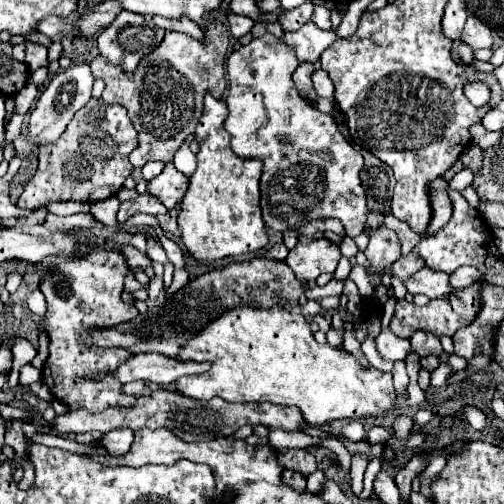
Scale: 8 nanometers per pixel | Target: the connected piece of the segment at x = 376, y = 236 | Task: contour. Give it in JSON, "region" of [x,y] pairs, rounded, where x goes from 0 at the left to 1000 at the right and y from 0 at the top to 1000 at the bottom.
{"region":[[[754,450],[734,462],[734,482],[722,498],[730,514],[730,542],[754,546],[762,534],[794,510],[794,478],[782,458]]]}

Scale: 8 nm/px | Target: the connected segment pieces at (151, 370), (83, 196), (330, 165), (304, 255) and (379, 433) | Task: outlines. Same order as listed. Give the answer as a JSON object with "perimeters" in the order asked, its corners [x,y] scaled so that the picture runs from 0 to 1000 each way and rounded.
{"perimeters":[[[[286,700],[286,704],[270,704],[254,720],[238,724],[234,736],[230,736],[230,752],[238,752],[238,760],[290,752],[290,756],[337,768],[337,764],[345,764],[365,744],[409,740],[417,732],[417,724],[421,720],[353,716],[345,708],[333,708],[333,704]]],[[[179,196],[171,212],[163,212],[147,236],[135,244],[127,268],[95,288],[79,292],[75,300],[75,339],[71,347],[52,363],[40,395],[32,399],[36,415],[75,415],[91,411],[103,399],[167,399],[167,403],[190,403],[214,391],[226,391],[234,375],[246,367],[246,355],[258,351],[262,327],[254,319],[254,308],[274,288],[274,264],[262,248],[262,240],[250,228],[250,212],[242,208],[210,208],[202,196]]],[[[524,69],[464,101],[448,121],[456,228],[444,256],[460,268],[468,308],[524,323],[516,407],[528,450],[591,458],[619,435],[667,431],[702,474],[722,462],[730,431],[726,379],[714,359],[722,312],[683,276],[659,228],[631,220],[591,185],[579,161],[587,133],[591,117],[579,93],[544,69]]],[[[627,474],[615,486],[591,482],[583,494],[575,494],[567,522],[587,542],[591,558],[619,558],[639,542],[663,542],[675,510],[675,490],[667,482]]],[[[738,843],[738,851],[730,855],[730,879],[766,879],[774,867],[782,867],[782,855],[758,843]]]]}

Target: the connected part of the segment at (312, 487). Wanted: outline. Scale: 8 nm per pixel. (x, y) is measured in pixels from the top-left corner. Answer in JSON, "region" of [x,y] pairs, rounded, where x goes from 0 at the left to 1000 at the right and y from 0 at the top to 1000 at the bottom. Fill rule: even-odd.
{"region":[[[623,935],[619,942],[611,942],[611,966],[607,974],[615,974],[619,982],[635,982],[647,958],[647,942],[639,935]]]}

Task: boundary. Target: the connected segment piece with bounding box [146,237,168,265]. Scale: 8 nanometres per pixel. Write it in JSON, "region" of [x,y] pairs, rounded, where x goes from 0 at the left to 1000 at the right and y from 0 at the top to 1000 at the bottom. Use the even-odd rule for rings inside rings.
{"region":[[[294,470],[294,498],[290,498],[290,506],[294,506],[302,518],[310,518],[310,522],[321,522],[321,526],[333,522],[333,510],[329,510],[325,490],[321,490],[317,482],[310,482],[302,470]]]}

